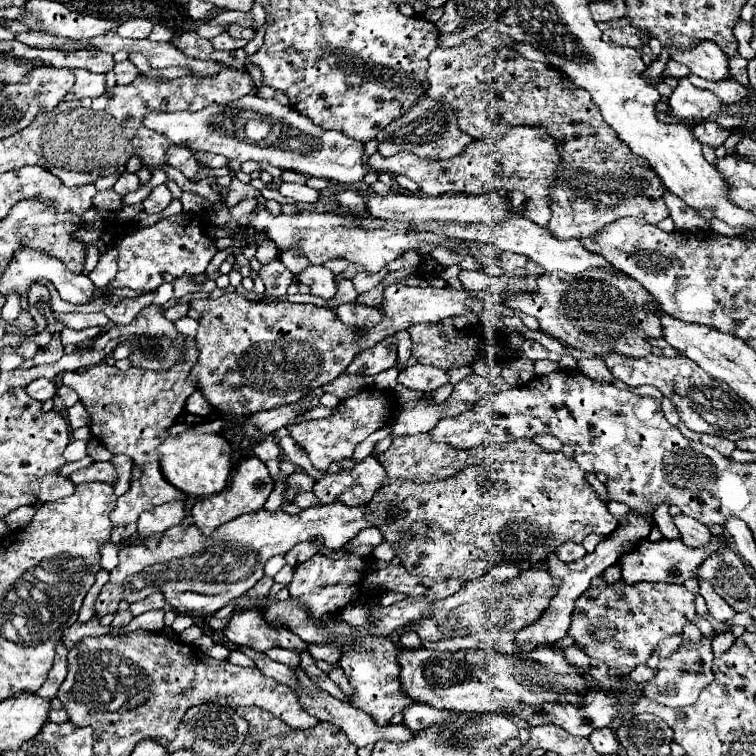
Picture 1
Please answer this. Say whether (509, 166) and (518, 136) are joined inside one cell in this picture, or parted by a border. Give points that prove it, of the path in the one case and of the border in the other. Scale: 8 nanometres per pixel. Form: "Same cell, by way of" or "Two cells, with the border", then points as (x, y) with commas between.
Same cell, by way of (505, 150)

